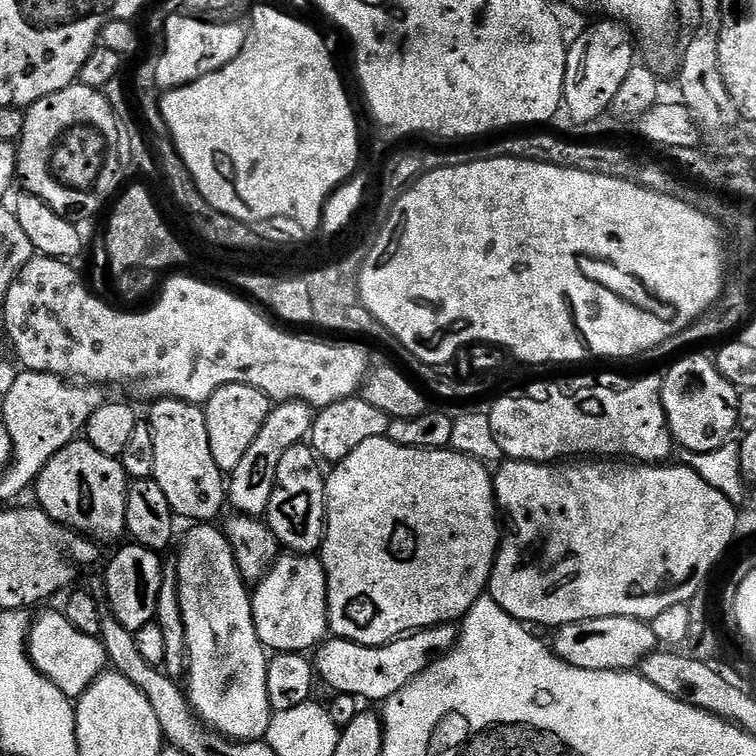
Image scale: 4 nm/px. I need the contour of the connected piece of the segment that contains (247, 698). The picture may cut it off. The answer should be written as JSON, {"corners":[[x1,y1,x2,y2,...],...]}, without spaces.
{"corners":[[200,522,184,536,180,544,180,560,175,561,176,579,180,585,182,618,186,626,188,666,186,669,186,695,196,715,214,732,237,742,264,740,274,715,266,694,266,674,269,653,258,638,252,617,252,598,249,585,238,574,230,542,223,531,208,522]]}

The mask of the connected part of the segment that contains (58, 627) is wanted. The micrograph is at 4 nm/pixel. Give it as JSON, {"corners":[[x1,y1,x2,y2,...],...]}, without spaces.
{"corners":[[60,610,44,612,33,619,28,630,28,657,47,680,70,698,80,697,109,667,104,643,95,636,82,634,82,630,74,630]]}

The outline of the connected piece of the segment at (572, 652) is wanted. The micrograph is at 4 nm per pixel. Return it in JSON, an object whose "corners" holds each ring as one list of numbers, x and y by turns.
{"corners":[[607,616,606,618,586,618,582,622,570,622,562,625,550,640,550,647,560,660,582,670,606,670,607,672,631,672,639,669,640,663,657,651,658,637,656,629,647,620,635,620,629,616]]}

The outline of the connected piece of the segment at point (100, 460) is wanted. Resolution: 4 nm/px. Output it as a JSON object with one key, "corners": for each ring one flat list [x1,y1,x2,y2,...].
{"corners":[[77,438,62,450,58,450,58,454,50,458,50,462,46,462,34,485,35,503,51,520,81,537,91,538,96,542,116,540,126,532,126,498,129,483,129,478,117,457,102,454,102,450,94,450,94,446,90,446,87,439]]}

